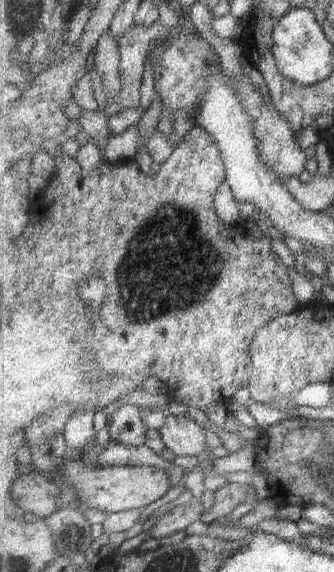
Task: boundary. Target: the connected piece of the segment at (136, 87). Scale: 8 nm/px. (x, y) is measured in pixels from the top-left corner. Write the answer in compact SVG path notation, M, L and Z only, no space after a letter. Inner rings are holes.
M156 21L150 27L138 26L134 23L122 37L119 37L119 48L121 51L121 78L123 88L120 95L110 98L106 110L116 114L127 108L140 111L142 107L142 79L146 71L146 59L150 54L150 44L156 40L164 40L170 37L173 27L166 27L162 21Z

